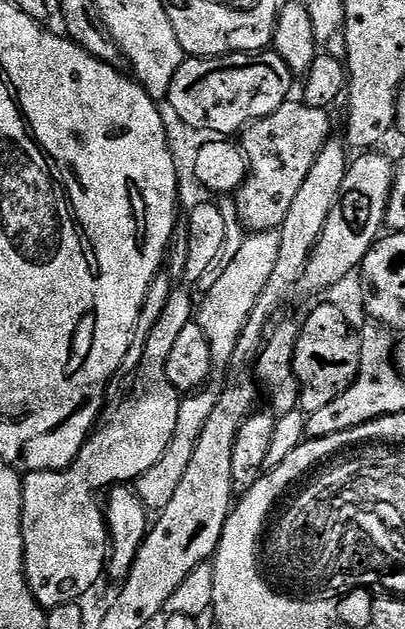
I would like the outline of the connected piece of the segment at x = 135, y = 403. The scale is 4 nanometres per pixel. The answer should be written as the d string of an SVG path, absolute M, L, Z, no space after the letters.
M180 286L173 287L157 323L147 336L146 352L140 361L140 367L136 369L131 383L132 391L130 386L127 391L128 399L126 394L119 403L121 406L117 408L116 415L105 426L100 424L93 429L68 469L29 470L23 475L20 531L24 545L24 575L40 606L53 608L79 603L79 598L99 580L100 574L102 578L105 573L110 557L110 535L105 511L101 503L100 506L96 503L96 490L107 491L117 484L135 483L137 478L150 472L150 468L154 468L154 464L158 464L162 456L166 456L166 448L170 448L170 440L174 440L174 428L178 428L178 408L182 397L181 391L176 390L166 376L166 364L179 333L186 328L186 324L193 321L195 310L196 304L195 301L192 302L191 294Z

